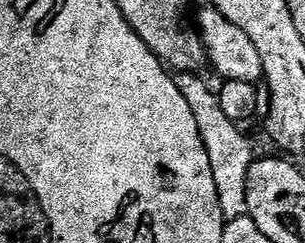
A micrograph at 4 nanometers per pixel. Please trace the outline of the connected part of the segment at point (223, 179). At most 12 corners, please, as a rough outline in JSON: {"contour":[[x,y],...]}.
{"contour":[[175,73],[209,151],[224,222],[247,216],[257,160],[202,76]]}

